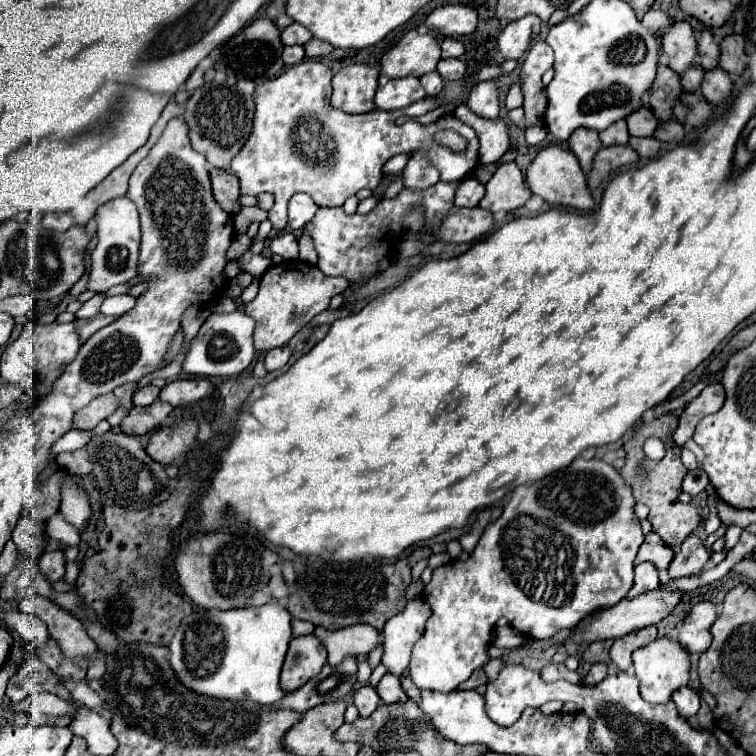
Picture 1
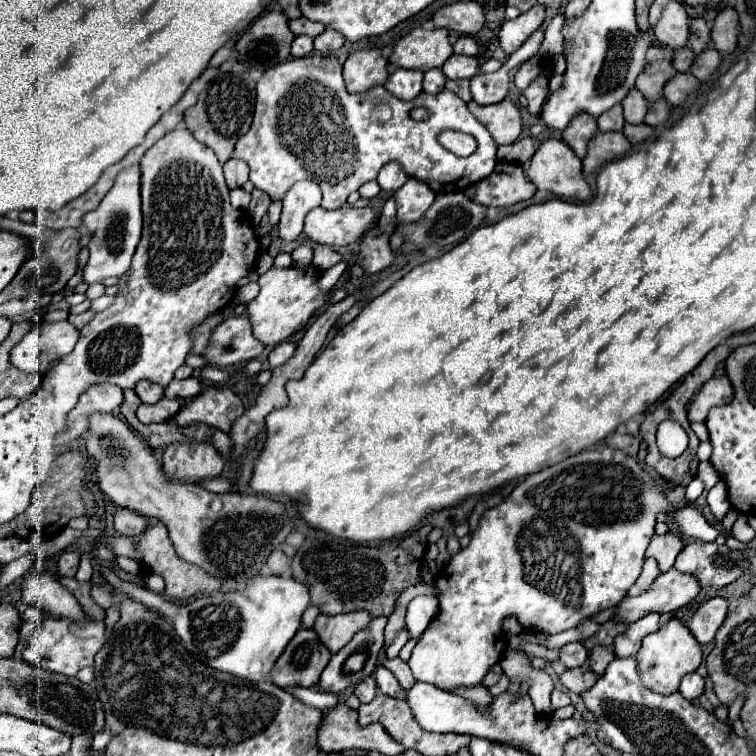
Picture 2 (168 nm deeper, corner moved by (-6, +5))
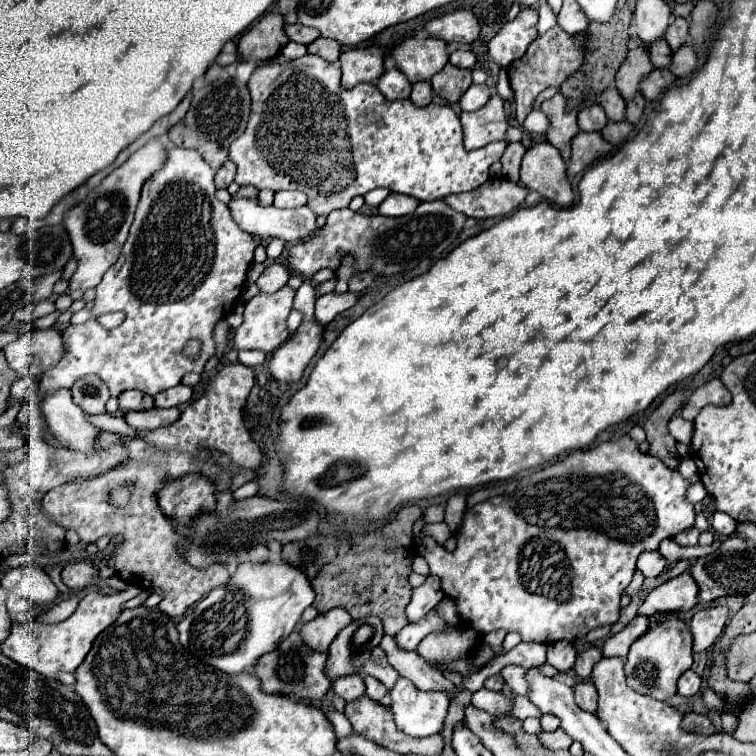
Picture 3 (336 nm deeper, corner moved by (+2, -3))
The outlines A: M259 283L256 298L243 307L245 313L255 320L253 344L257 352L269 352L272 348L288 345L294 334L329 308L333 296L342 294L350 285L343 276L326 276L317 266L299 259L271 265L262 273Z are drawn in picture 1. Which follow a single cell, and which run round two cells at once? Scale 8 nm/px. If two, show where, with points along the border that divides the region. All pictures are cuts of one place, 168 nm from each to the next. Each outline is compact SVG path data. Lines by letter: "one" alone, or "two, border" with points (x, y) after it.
A: one

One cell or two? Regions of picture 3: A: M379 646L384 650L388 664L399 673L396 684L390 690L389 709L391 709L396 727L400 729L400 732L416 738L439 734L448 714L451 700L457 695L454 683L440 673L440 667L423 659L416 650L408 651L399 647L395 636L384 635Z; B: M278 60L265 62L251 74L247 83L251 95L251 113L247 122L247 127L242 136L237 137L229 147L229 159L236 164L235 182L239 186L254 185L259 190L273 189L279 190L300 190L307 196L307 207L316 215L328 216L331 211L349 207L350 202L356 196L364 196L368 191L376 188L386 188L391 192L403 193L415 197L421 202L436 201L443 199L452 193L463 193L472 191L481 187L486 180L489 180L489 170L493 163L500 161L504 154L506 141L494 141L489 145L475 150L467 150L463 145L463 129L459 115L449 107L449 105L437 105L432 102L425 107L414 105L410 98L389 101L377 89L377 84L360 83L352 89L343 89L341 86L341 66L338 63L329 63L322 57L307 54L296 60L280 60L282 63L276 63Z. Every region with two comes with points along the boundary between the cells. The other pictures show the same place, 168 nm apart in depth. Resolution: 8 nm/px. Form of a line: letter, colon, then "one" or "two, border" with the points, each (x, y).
A: two, border (399, 676), (404, 676), (422, 690), (444, 690), (452, 698)
B: one

